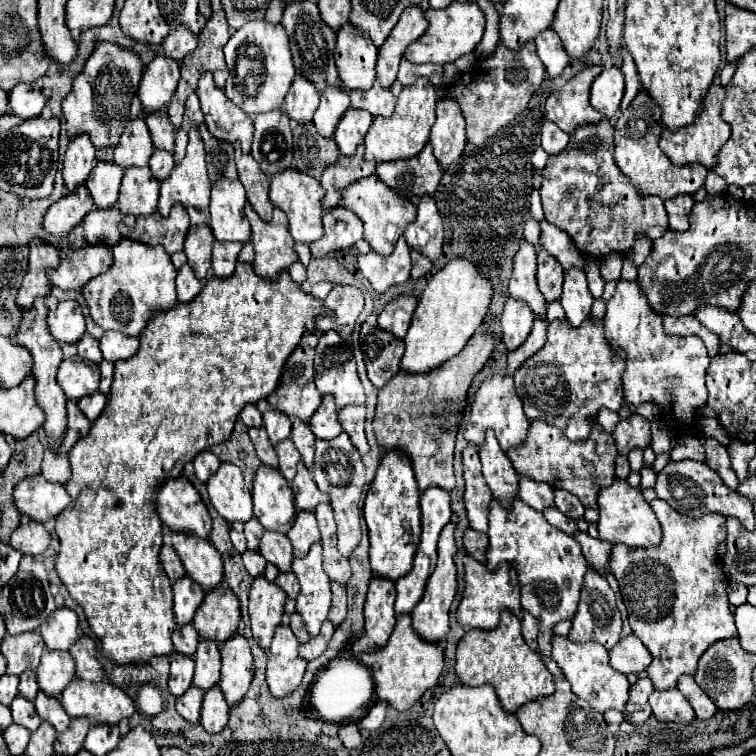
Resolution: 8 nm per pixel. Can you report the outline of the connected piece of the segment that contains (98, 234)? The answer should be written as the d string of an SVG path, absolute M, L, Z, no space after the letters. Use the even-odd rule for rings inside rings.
M116 206L104 208L104 210L96 208L96 210L88 212L82 220L82 226L84 226L84 232L86 232L86 242L94 244L94 242L102 240L108 246L116 244L120 240L120 232L118 232L120 222L134 226L134 216L126 216L126 214L118 212Z

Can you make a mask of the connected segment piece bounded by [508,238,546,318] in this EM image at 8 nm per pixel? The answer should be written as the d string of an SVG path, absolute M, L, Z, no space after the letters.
M524 238L520 240L520 248L514 256L508 292L512 298L524 300L536 316L546 316L546 300L536 286L536 246Z

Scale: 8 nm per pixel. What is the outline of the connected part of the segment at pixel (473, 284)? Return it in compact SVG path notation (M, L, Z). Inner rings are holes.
M464 258L450 260L430 278L418 300L418 308L404 338L406 350L400 360L400 370L406 374L426 374L456 356L482 324L490 298L492 284L476 270L474 264Z

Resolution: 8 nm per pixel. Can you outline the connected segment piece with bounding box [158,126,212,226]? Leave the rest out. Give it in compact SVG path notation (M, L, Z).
M198 126L190 128L190 142L186 148L186 156L172 168L170 176L166 180L160 180L160 198L158 198L158 212L162 216L170 214L172 204L180 202L184 204L184 208L190 214L190 224L198 226L198 224L206 224L210 218L208 212L208 204L210 204L210 180L206 174L206 160L204 160L204 148L202 148L202 140L200 140L200 132Z

